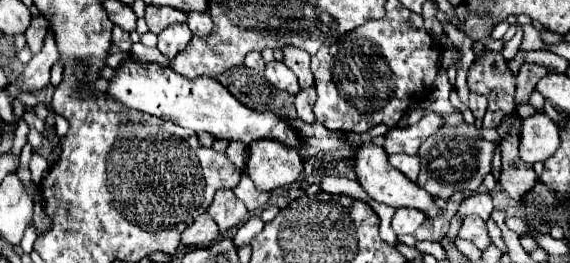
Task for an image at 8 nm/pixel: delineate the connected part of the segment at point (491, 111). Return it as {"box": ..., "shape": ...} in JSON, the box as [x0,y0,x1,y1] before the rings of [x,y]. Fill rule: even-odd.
{"box":[467,51,517,129],"shape":[[[483,51],[479,59],[473,63],[467,83],[469,89],[475,93],[487,95],[488,109],[482,119],[482,127],[497,129],[503,121],[503,113],[513,115],[517,113],[515,103],[515,83],[505,83],[505,75],[501,75],[505,59],[497,51]],[[497,117],[497,119],[495,119]]]}

